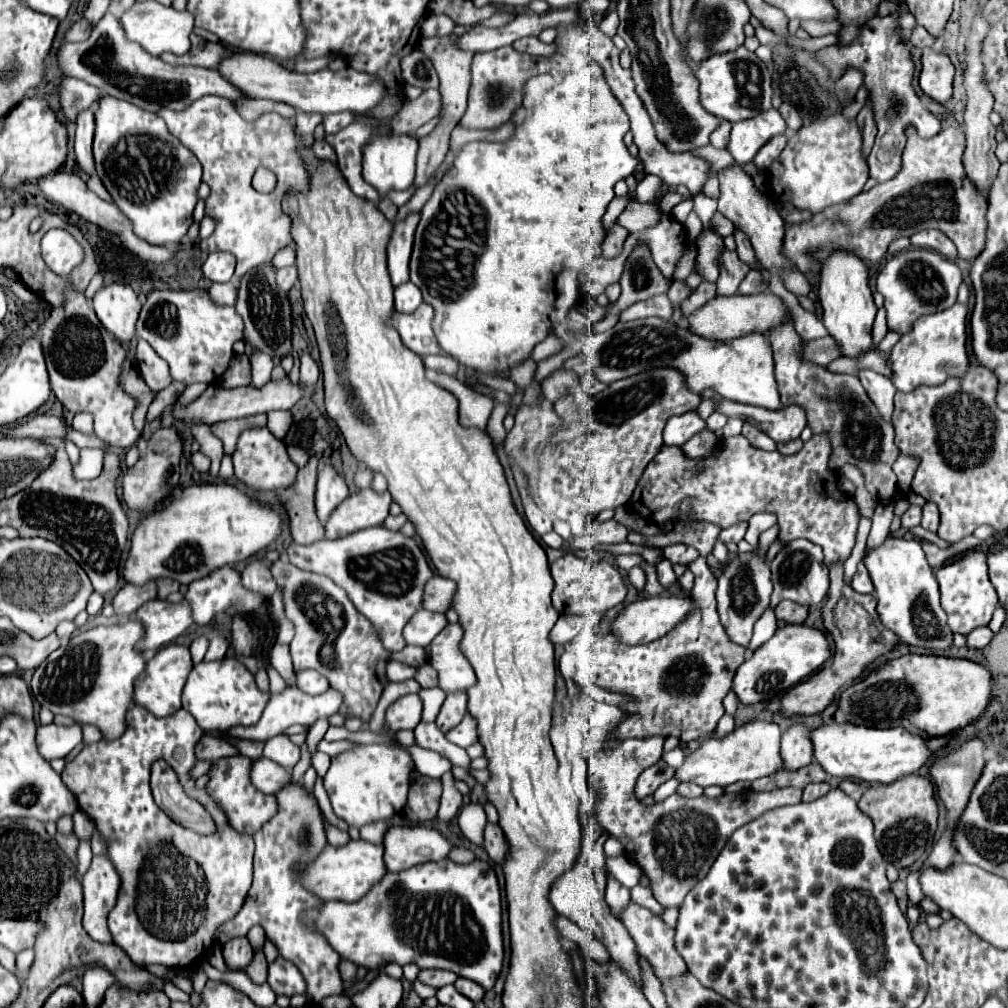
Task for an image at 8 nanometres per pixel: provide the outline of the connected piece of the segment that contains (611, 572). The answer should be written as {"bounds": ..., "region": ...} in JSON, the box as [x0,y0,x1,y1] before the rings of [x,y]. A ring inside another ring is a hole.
{"bounds":[550,553,628,615],"region":[[[566,553],[550,565],[554,577],[554,591],[551,594],[552,605],[560,615],[586,615],[586,613],[604,613],[626,599],[628,585],[618,569],[606,561],[582,559],[574,553]]]}

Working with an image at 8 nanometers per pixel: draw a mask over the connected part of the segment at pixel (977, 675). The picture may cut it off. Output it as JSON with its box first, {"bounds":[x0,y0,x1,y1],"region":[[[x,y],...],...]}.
{"bounds":[838,655,990,737],"region":[[[904,655],[900,659],[892,659],[882,665],[878,671],[872,671],[866,679],[856,681],[848,689],[840,693],[838,709],[846,715],[848,723],[866,725],[866,727],[896,727],[904,725],[904,729],[912,731],[912,725],[926,733],[928,737],[948,735],[956,729],[966,727],[982,709],[986,709],[986,701],[990,701],[990,675],[982,665],[966,661],[966,659],[952,659],[952,657],[936,657],[936,655]]]}

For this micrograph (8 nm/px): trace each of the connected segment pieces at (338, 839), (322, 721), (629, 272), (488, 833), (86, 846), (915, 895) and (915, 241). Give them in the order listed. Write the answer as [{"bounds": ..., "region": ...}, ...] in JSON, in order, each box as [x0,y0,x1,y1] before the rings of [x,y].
[{"bounds":[324,821,350,847],"region":[[[324,821],[324,825],[326,825],[326,835],[328,835],[328,843],[330,843],[330,845],[338,847],[338,845],[344,845],[344,843],[350,841],[350,837],[348,837],[346,831],[342,831],[342,829],[334,827],[334,825],[330,825],[328,821]]]},{"bounds":[306,717,328,757],"region":[[[320,717],[320,719],[310,727],[310,731],[308,731],[308,735],[306,735],[306,745],[308,745],[308,753],[310,753],[310,757],[316,755],[316,745],[318,745],[318,741],[324,737],[326,729],[328,729],[328,721],[326,721],[326,717]]]},{"bounds":[596,245,670,333],"region":[[[638,245],[628,255],[624,263],[624,273],[620,279],[622,295],[616,303],[608,307],[608,315],[596,323],[596,333],[610,331],[618,323],[618,313],[638,301],[646,301],[650,297],[662,295],[670,289],[670,279],[666,279],[654,261],[648,257],[648,247]]]},{"bounds":[484,823,508,863],"region":[[[490,823],[486,825],[484,849],[494,863],[504,863],[504,859],[508,855],[508,843],[506,843],[506,837],[498,825],[490,825]]]},{"bounds":[78,841,92,875],"region":[[[80,841],[80,847],[78,847],[78,873],[84,875],[90,867],[90,861],[92,861],[92,851],[90,851],[90,841]]]},{"bounds":[908,869,926,905],"region":[[[920,869],[918,871],[914,871],[914,873],[910,873],[908,875],[908,899],[910,899],[910,903],[914,903],[914,905],[918,905],[926,895],[922,893],[922,889],[920,889]]]},{"bounds":[910,229,956,259],"region":[[[934,229],[918,231],[916,235],[910,237],[910,241],[912,241],[912,245],[916,245],[916,247],[934,249],[934,251],[938,251],[938,253],[942,253],[942,255],[954,259],[954,255],[948,253],[948,251],[956,251],[956,245],[954,245],[946,235],[942,235],[940,231],[934,231]]]}]

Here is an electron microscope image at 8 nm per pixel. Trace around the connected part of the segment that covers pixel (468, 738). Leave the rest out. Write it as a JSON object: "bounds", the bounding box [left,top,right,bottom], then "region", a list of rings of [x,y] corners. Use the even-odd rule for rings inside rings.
{"bounds":[446,713,478,749],"region":[[[466,713],[464,719],[460,721],[460,725],[456,725],[452,731],[448,731],[446,737],[448,737],[448,741],[452,741],[454,745],[464,747],[464,749],[470,747],[470,745],[474,745],[474,743],[478,741],[476,719],[474,719],[470,713]]]}

